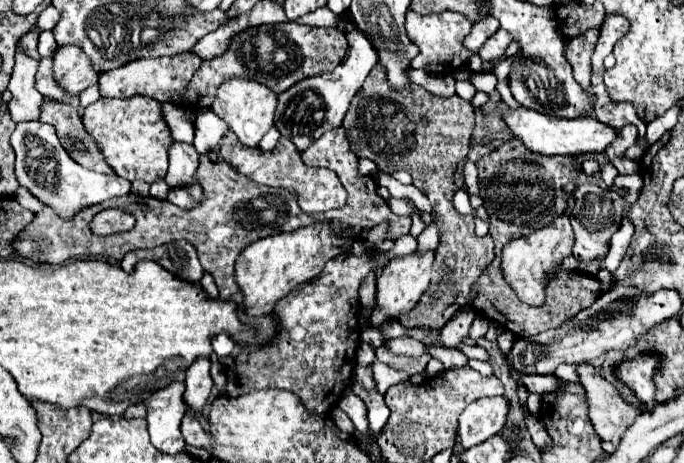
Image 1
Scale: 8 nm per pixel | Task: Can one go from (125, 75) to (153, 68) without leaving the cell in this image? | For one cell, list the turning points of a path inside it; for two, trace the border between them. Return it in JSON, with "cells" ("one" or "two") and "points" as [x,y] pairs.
{"cells":"one","points":[[139,73]]}

